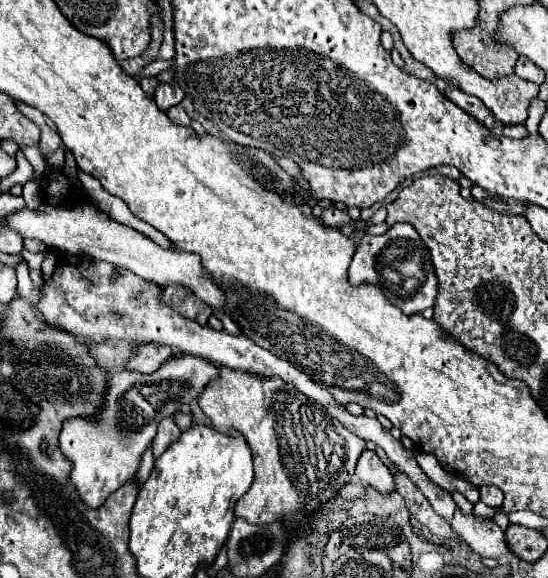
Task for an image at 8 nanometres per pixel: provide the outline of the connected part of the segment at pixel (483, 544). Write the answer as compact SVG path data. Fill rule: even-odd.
M47 250L47 256L45 256L45 262L43 262L43 268L41 268L45 284L43 284L43 290L41 290L41 304L39 304L39 310L45 316L45 320L49 324L55 324L55 326L75 334L75 336L93 338L95 342L101 342L103 338L125 338L125 340L133 340L133 342L157 342L157 344L167 344L181 354L195 354L195 356L201 356L205 360L229 366L229 368L239 370L239 372L257 374L261 378L277 378L279 376L285 384L293 384L293 388L297 392L301 392L307 398L311 398L313 402L321 404L341 426L345 426L347 430L351 430L353 434L357 434L365 442L373 442L375 446L383 448L385 454L389 456L389 460L401 472L405 472L423 490L423 494L427 494L427 500L431 502L431 506L435 506L435 512L443 514L443 518L451 518L451 524L455 526L455 530L459 530L461 538L479 556L495 558L495 560L499 560L503 556L515 558L515 552L509 548L507 538L503 538L505 536L503 530L493 520L483 520L479 516L463 516L461 510L457 508L457 504L453 502L451 494L447 490L435 486L423 474L423 470L413 460L413 452L403 448L401 440L395 440L389 434L389 430L385 430L379 424L377 418L367 418L365 414L363 416L349 414L347 408L343 404L339 404L329 390L325 390L323 386L313 382L305 372L297 370L285 358L277 358L269 350L263 350L261 346L251 342L247 336L233 336L233 334L227 334L225 330L217 332L209 326L201 326L197 322L181 318L179 314L175 314L175 310L161 304L159 292L163 288L159 288L157 284L151 284L147 280L141 280L141 278L137 278L135 274L131 274L129 270L123 270L123 268L119 268L121 276L113 278L115 268L117 266L111 266L107 262L95 262L91 258ZM133 294L139 294L141 300L135 300Z

